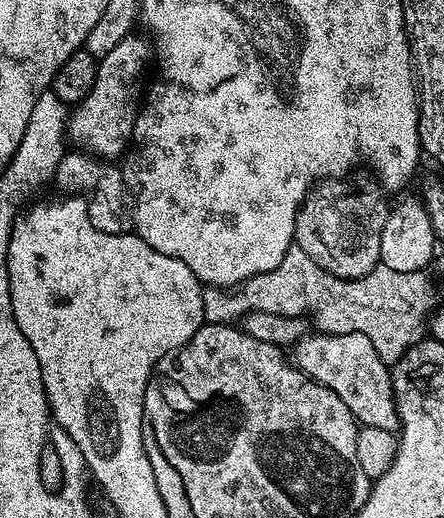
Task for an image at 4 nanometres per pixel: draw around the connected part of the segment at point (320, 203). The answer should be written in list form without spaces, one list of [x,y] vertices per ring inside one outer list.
[[[328,177],[326,179],[318,180],[308,190],[307,196],[303,198],[303,204],[299,207],[299,212],[295,218],[295,238],[294,242],[301,249],[305,249],[305,253],[309,253],[309,257],[317,264],[321,265],[321,269],[325,269],[330,275],[335,275],[339,279],[359,279],[362,275],[367,275],[373,268],[380,266],[379,254],[381,253],[381,231],[385,226],[387,213],[389,210],[389,203],[385,198],[384,192],[378,186],[372,187],[358,187],[355,183],[350,183],[350,178],[347,177]]]

